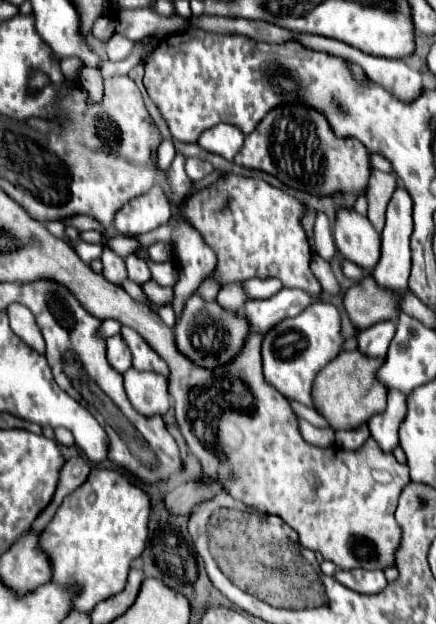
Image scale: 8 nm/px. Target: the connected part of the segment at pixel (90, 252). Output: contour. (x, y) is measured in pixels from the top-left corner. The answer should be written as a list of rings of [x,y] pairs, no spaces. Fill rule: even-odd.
[[[77,241],[73,247],[75,247],[77,255],[79,255],[85,263],[91,263],[93,259],[99,259],[101,253],[103,253],[103,247],[101,247],[101,245],[89,245],[89,243],[85,243],[85,241]]]

